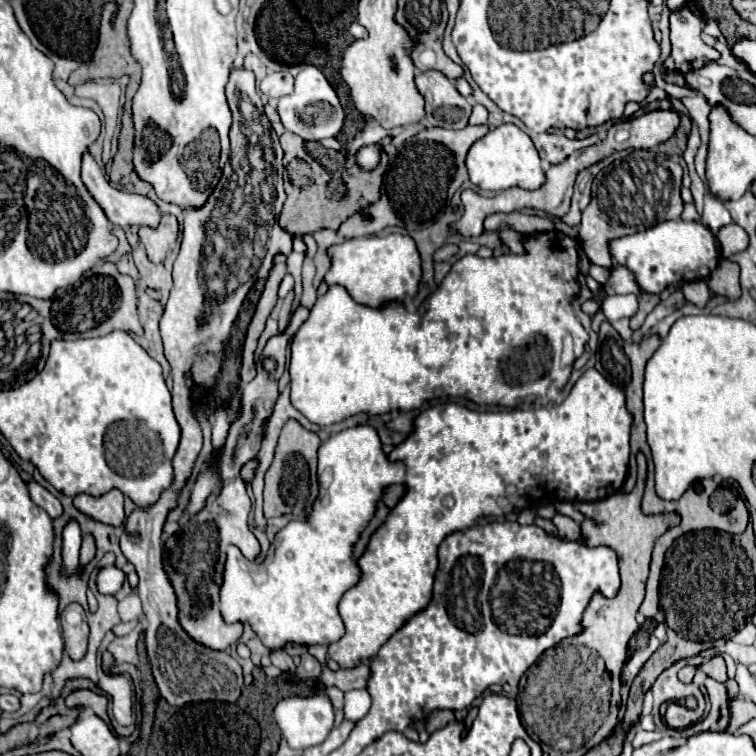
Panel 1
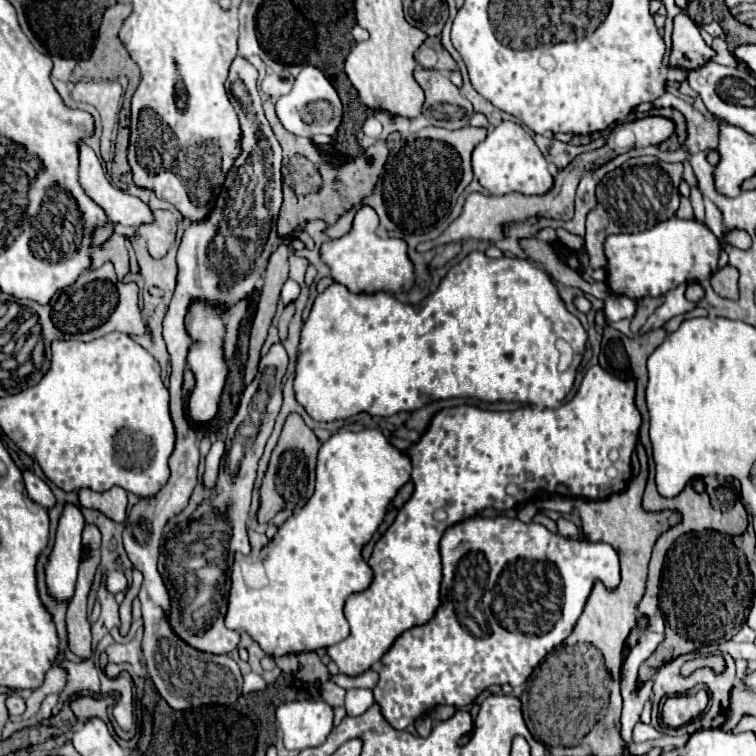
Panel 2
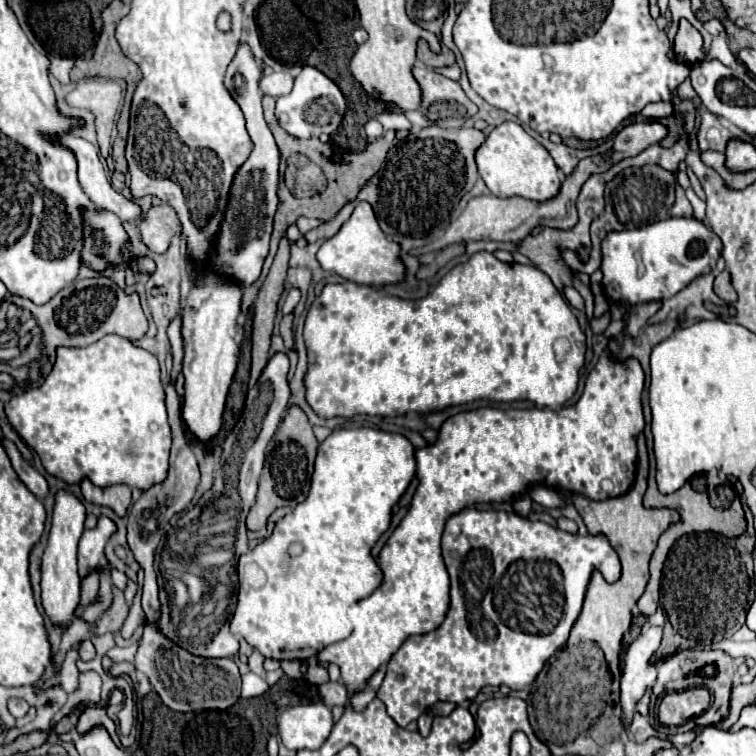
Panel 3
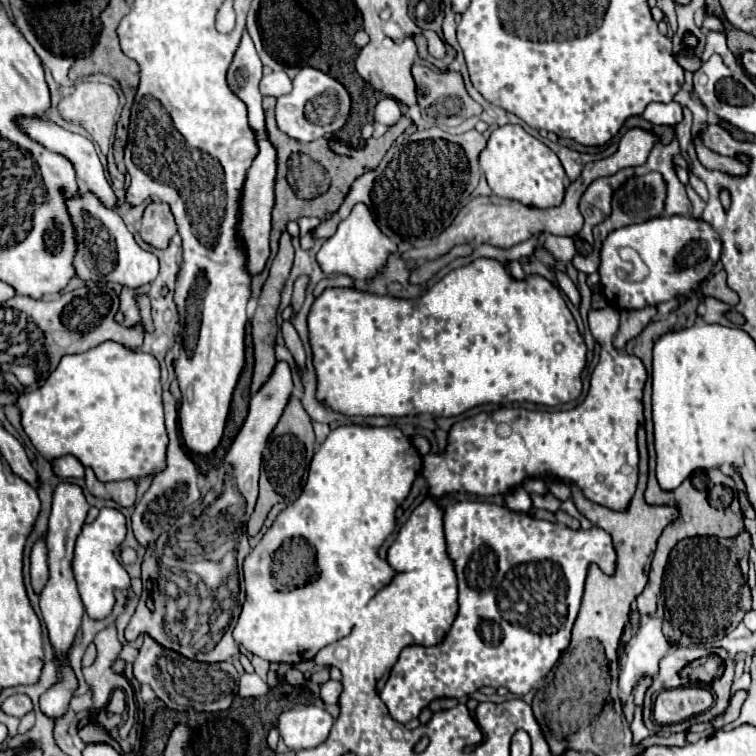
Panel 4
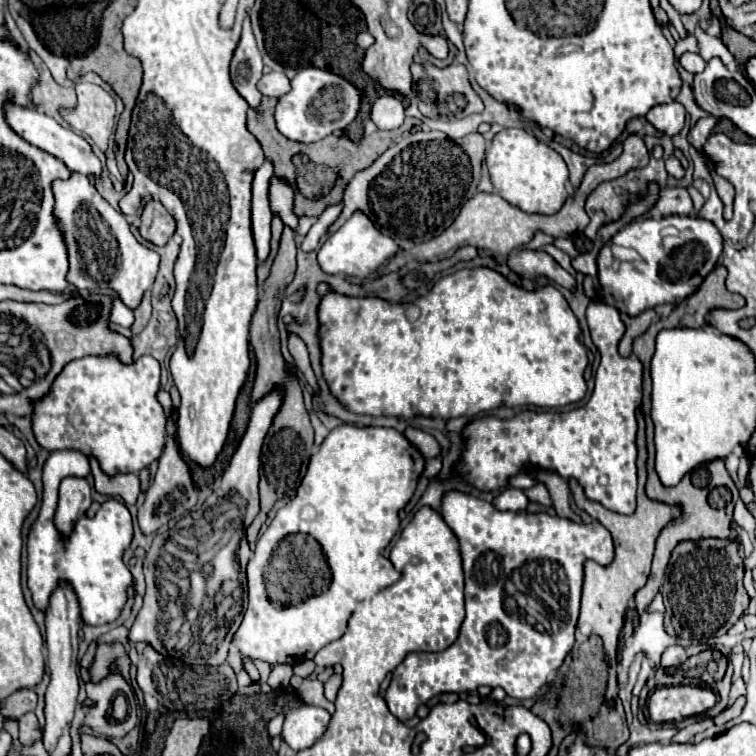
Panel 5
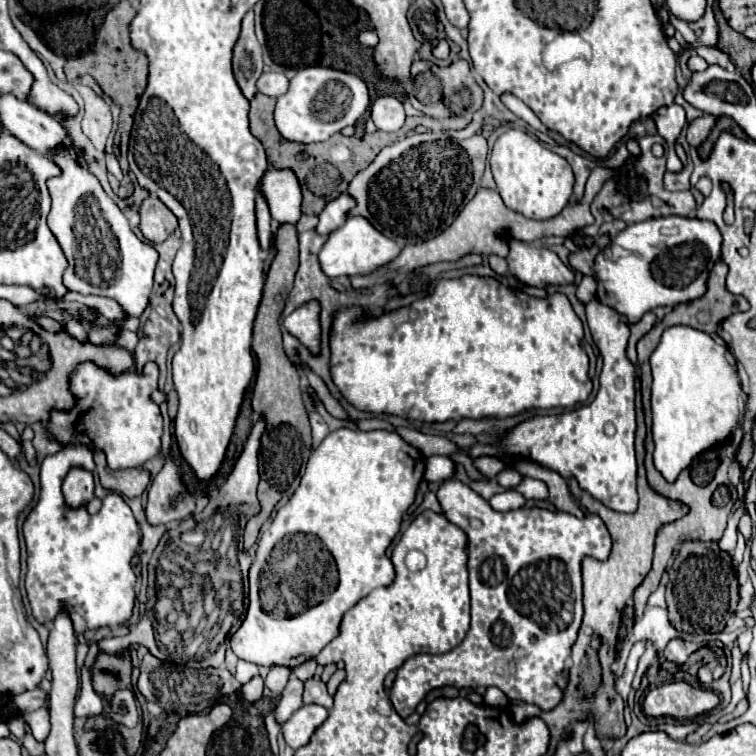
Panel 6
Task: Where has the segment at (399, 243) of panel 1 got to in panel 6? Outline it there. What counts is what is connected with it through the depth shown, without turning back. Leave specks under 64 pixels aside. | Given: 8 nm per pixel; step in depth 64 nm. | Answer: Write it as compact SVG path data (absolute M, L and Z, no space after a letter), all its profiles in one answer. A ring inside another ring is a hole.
M354 216L348 218L340 228L336 228L328 240L324 242L320 250L320 266L326 276L358 276L358 274L370 274L376 268L388 264L394 256L398 256L400 248L394 240L386 238L382 232L378 232L366 218Z

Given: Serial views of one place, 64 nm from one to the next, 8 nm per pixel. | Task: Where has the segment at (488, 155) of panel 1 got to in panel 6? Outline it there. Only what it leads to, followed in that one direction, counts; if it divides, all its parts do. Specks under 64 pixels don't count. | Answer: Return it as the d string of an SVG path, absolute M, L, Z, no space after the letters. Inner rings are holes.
M510 128L502 136L498 136L490 154L490 166L504 204L528 218L552 218L568 204L572 196L574 174L570 164L562 156L544 148L524 130Z

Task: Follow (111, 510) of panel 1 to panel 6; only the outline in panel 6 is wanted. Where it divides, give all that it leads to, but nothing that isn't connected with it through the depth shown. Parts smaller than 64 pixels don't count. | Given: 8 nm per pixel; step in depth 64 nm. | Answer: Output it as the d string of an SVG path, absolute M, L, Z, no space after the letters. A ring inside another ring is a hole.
M100 450L94 452L94 464L96 464L96 472L100 476L100 484L116 494L122 494L126 498L136 498L140 496L148 482L150 476L148 472L144 472L142 468L132 468L132 470L110 470L106 466L106 458Z

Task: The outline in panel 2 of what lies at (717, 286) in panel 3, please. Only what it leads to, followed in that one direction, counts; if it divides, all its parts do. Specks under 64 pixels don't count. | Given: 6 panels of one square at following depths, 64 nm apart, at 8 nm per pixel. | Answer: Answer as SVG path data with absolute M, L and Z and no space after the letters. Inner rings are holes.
M726 264L724 268L720 268L712 278L710 278L712 288L716 290L716 294L720 294L722 298L730 298L730 300L738 300L738 272L736 268L732 268L730 264Z

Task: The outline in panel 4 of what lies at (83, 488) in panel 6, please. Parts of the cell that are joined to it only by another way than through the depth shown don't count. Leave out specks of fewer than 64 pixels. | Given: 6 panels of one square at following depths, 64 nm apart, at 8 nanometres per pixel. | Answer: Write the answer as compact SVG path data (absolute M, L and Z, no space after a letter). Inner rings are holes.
M58 484L52 498L52 514L50 514L50 526L48 526L48 584L40 592L40 610L48 628L48 636L54 644L56 654L66 654L74 642L74 634L80 628L80 618L84 614L84 604L80 600L76 580L72 576L72 556L74 556L74 544L80 534L80 528L84 526L88 502L82 494L82 488L74 484ZM64 664L62 666L62 672L60 672L60 682L56 686L52 686L48 692L42 694L40 698L40 708L46 716L60 716L64 714L66 706L68 706L68 700L72 698L72 692L76 688L76 676L72 674L70 666Z

